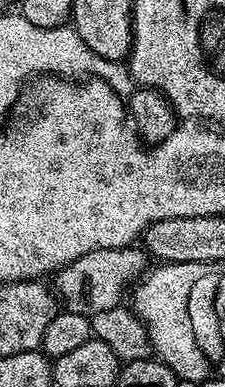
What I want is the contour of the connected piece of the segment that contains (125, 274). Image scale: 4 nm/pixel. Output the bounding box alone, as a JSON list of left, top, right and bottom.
[52,244,147,318]

